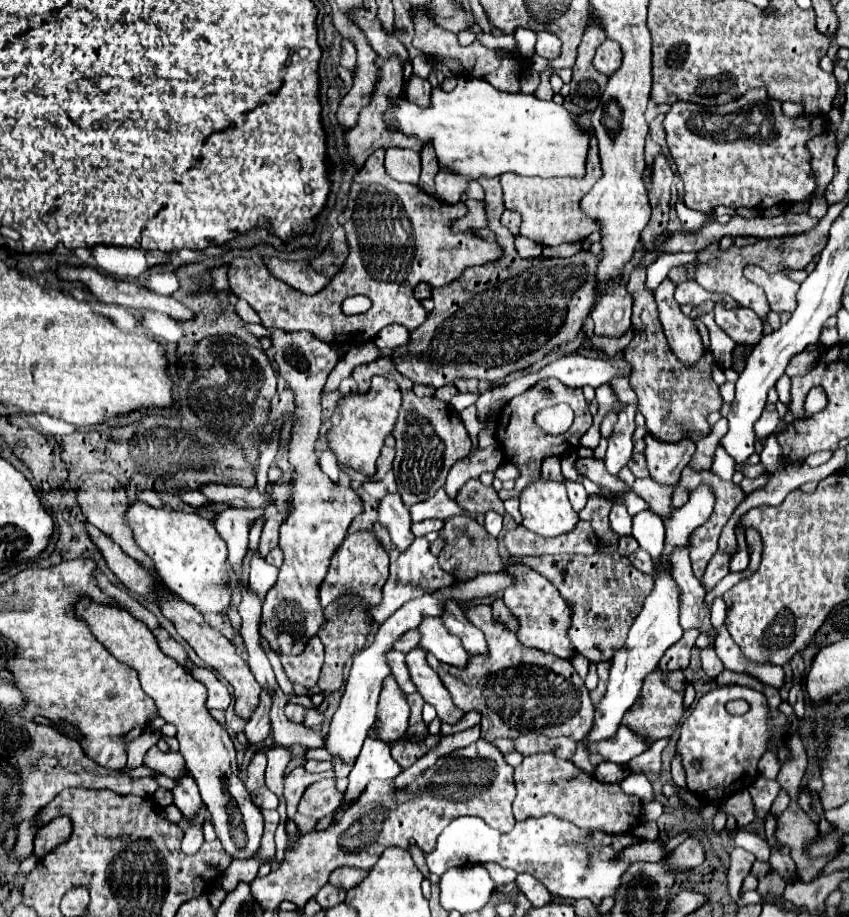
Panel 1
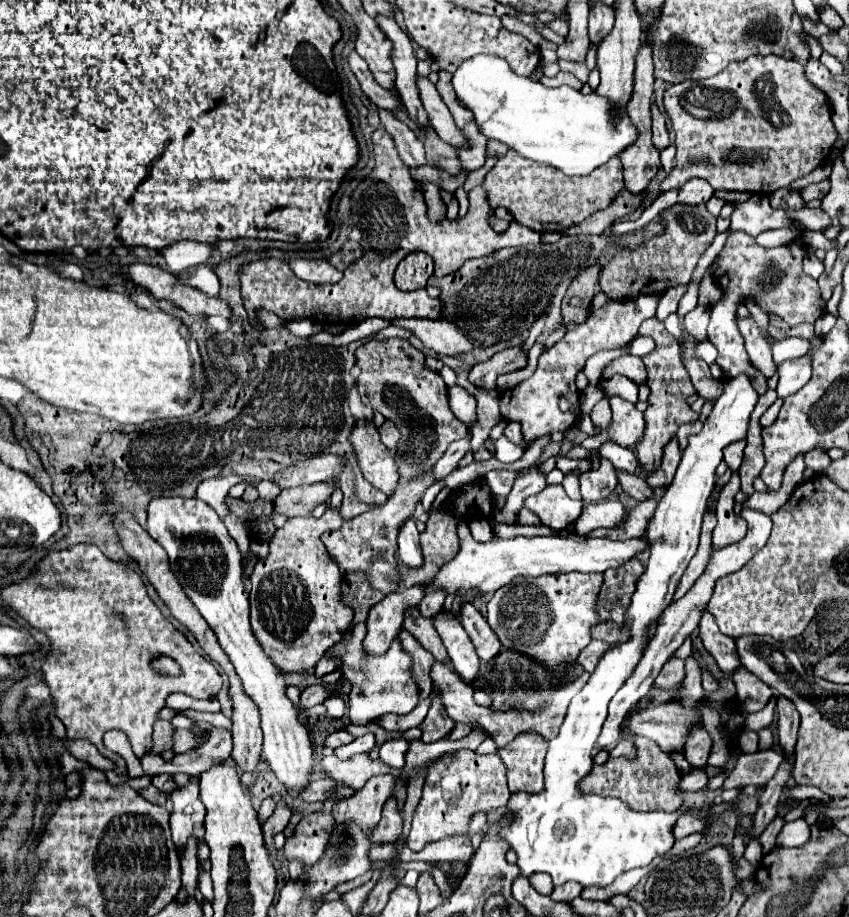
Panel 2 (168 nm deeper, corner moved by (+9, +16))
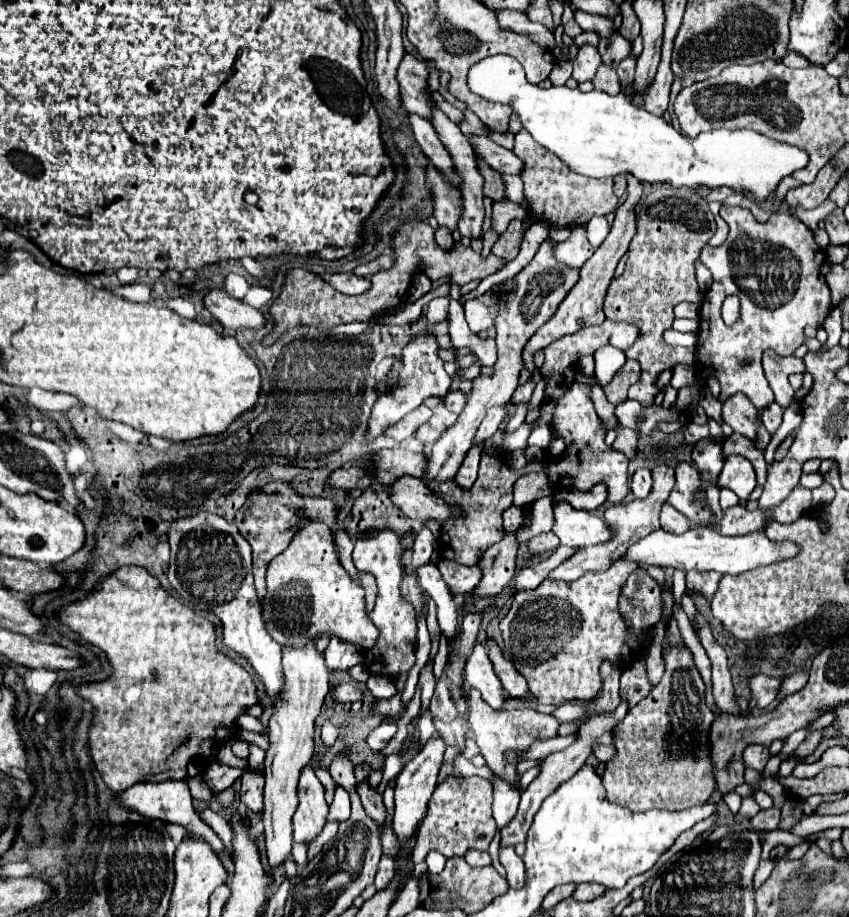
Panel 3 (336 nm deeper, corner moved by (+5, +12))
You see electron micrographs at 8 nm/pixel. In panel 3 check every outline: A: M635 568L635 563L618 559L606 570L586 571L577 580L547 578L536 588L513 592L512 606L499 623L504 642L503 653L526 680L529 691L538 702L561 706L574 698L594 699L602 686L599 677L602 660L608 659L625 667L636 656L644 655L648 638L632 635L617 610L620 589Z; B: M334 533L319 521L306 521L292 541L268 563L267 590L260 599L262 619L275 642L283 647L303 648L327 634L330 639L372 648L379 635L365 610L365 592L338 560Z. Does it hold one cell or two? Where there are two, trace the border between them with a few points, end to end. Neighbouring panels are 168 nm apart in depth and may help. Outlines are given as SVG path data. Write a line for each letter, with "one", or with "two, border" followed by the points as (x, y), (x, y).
A: one
B: one

